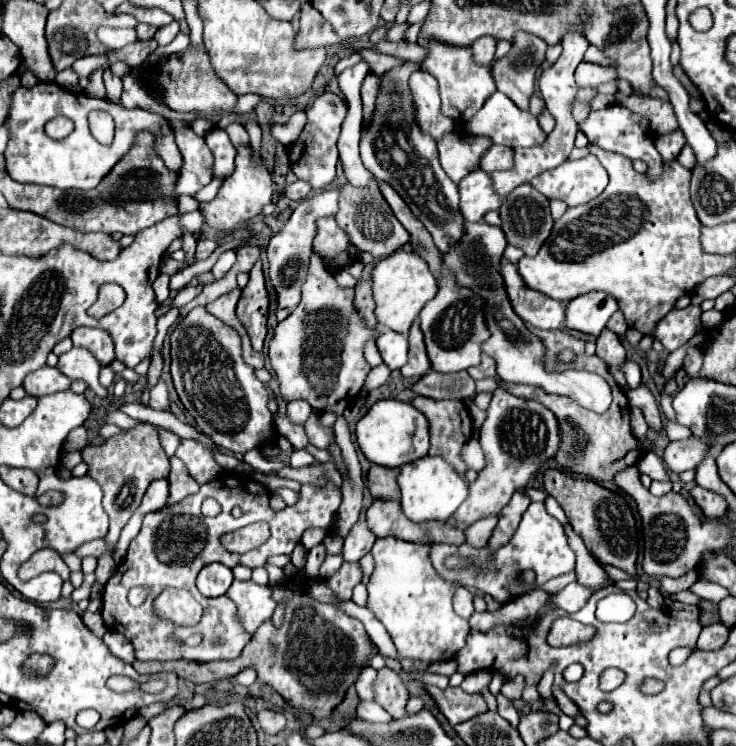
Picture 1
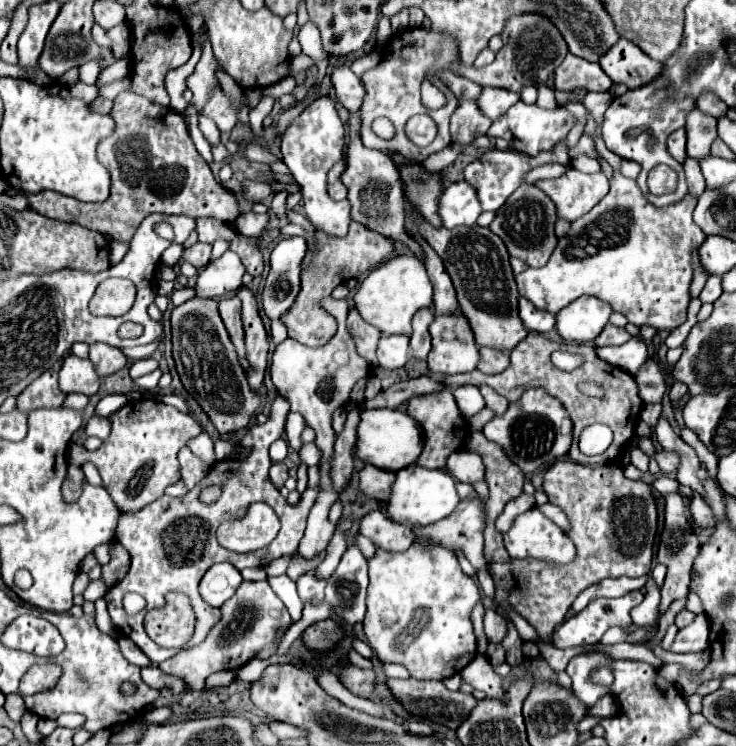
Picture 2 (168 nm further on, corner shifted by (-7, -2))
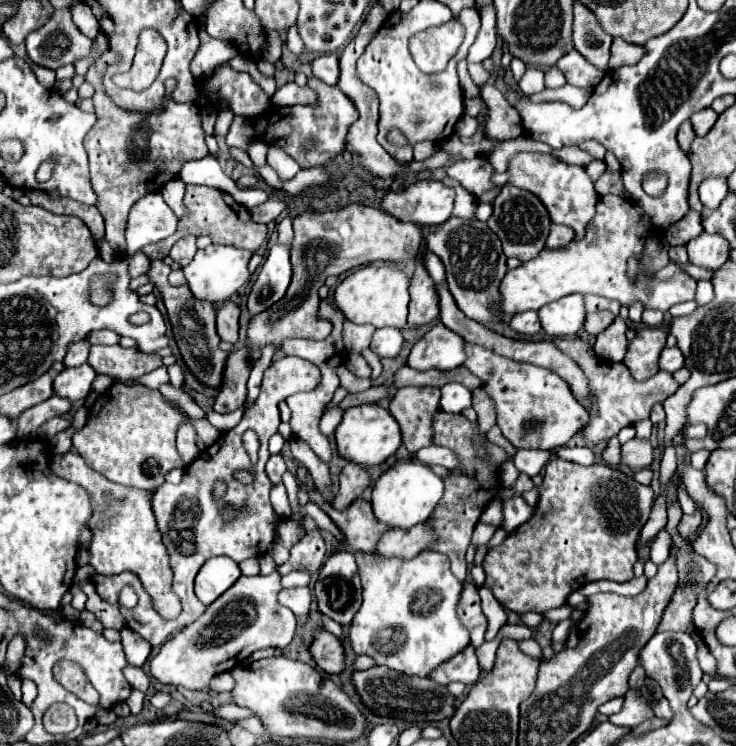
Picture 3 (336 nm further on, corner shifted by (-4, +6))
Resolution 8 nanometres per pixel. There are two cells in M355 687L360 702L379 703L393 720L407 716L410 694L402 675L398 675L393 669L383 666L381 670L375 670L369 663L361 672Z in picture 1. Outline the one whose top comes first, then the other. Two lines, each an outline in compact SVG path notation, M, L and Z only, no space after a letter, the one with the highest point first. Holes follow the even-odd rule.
M371 664L365 666L361 676L355 683L357 694L360 702L374 702L375 688L374 685L377 679L377 670L371 667Z
M383 666L381 670L377 670L374 688L374 702L379 703L393 717L393 720L407 716L410 694L405 683L403 683L401 674L398 675L393 669Z

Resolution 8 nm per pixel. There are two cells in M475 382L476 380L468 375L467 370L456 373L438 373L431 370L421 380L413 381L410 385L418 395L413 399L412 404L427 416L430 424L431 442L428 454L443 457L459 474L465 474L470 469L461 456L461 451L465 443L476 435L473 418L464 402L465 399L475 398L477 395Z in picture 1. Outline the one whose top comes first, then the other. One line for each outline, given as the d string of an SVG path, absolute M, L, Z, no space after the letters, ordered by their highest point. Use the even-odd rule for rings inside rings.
M431 370L421 380L413 381L410 387L418 396L436 400L465 400L475 398L475 395L477 395L475 382L476 380L468 375L467 370L456 373L438 373L438 371Z
M417 396L413 399L412 404L427 416L430 424L431 442L428 454L443 457L452 467L455 467L459 474L467 473L470 468L461 456L461 451L465 443L475 437L476 432L473 427L473 418L464 400L436 400Z

